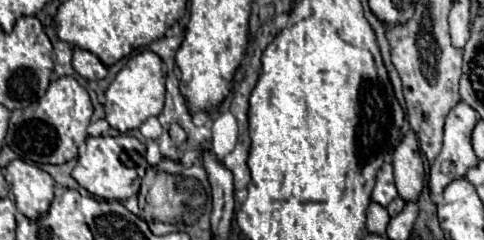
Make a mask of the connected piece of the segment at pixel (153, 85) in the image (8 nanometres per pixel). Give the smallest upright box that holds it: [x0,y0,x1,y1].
[104,50,165,132]

